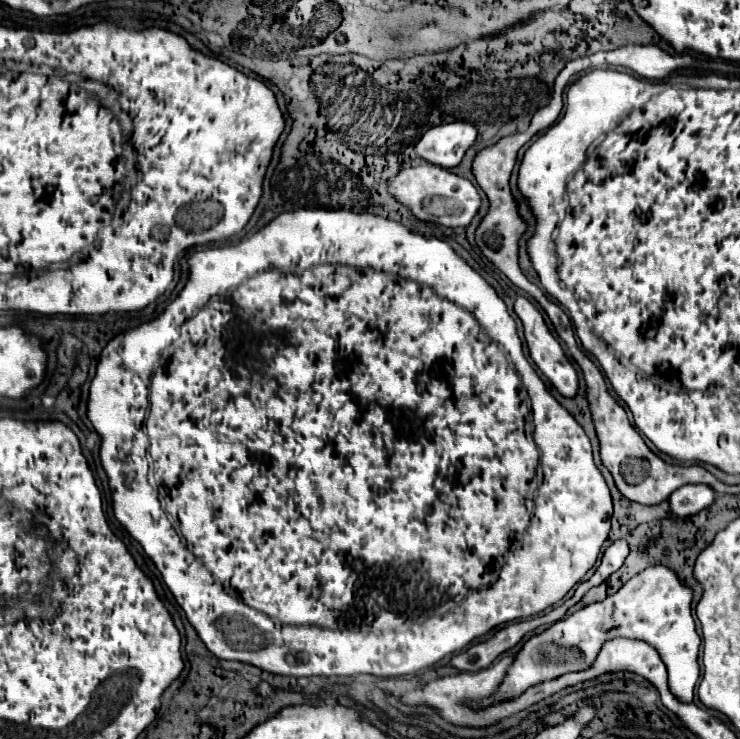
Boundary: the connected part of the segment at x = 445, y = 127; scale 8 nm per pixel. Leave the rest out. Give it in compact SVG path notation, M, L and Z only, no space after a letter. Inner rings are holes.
M452 122L428 128L428 132L416 144L416 152L436 166L456 168L476 140L476 126L468 122Z

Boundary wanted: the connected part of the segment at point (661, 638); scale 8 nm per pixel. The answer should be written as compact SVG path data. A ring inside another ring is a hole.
M650 566L628 580L616 594L604 598L602 602L588 604L566 620L562 618L548 626L544 632L532 636L518 652L516 662L512 670L508 670L508 676L504 678L500 690L484 702L472 702L472 706L488 706L496 700L514 698L528 686L552 680L572 670L584 670L596 658L602 642L612 636L632 636L638 640L648 640L648 644L652 644L660 652L660 658L668 668L668 684L672 692L676 692L680 700L692 700L694 686L700 676L700 636L692 622L692 598L692 588L688 588L672 568Z

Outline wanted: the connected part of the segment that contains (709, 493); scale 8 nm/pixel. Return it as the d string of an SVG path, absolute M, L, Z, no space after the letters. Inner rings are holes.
M686 484L670 496L670 508L676 516L692 516L708 508L716 500L716 492L708 484Z

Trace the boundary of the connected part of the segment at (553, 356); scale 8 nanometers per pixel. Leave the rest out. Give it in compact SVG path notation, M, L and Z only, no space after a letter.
M518 296L516 304L514 304L514 312L518 314L518 318L522 320L522 326L524 326L524 338L526 338L526 344L528 344L528 350L530 350L530 358L534 360L534 364L540 368L540 372L554 384L554 388L564 396L564 398L574 398L576 396L576 390L578 390L578 372L576 368L572 366L572 362L568 360L568 356L564 354L560 342L552 336L550 328L546 326L540 310L524 296Z

